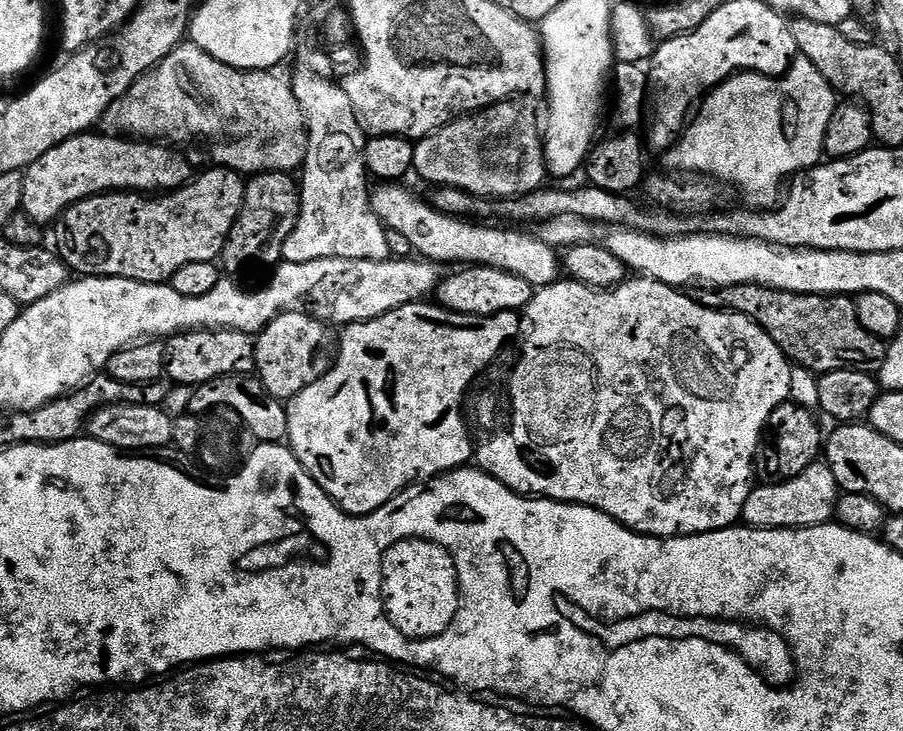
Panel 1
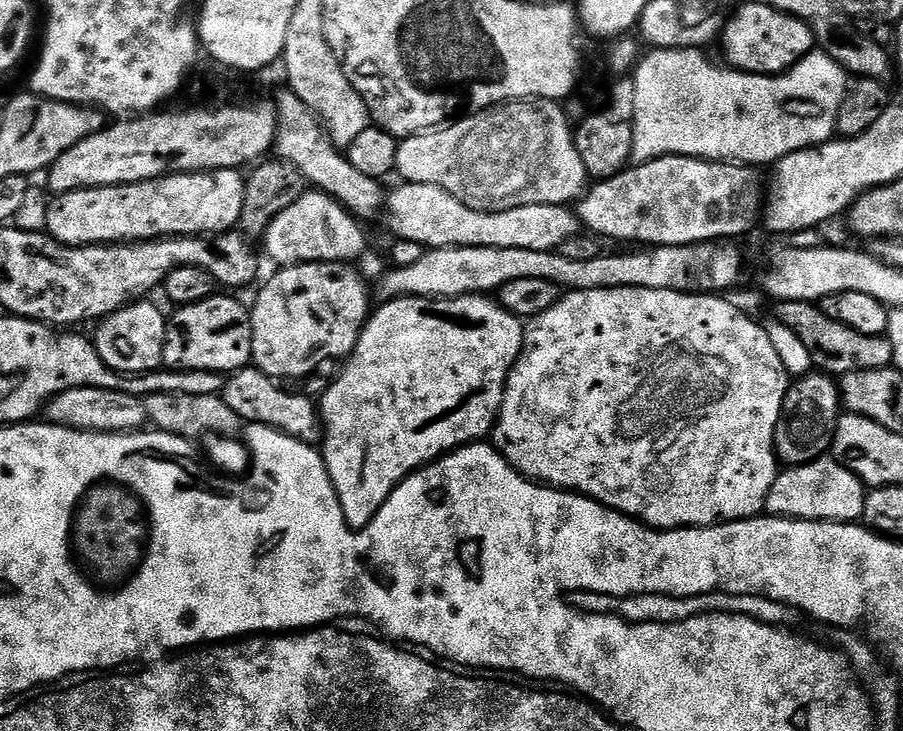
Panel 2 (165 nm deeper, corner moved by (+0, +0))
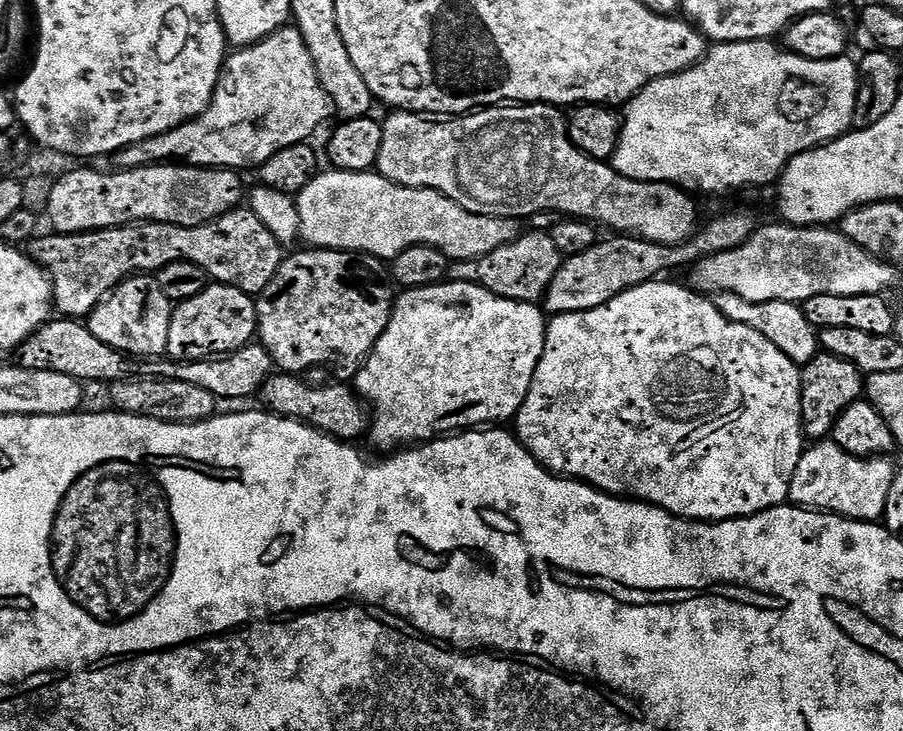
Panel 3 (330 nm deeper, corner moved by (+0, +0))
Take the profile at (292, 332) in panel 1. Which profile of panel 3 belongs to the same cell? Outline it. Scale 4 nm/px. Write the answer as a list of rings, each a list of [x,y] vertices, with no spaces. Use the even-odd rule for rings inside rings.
[[[309,247],[308,252],[296,252],[285,255],[284,261],[278,266],[274,278],[255,297],[256,302],[256,330],[258,333],[258,343],[270,354],[273,365],[279,371],[291,372],[293,374],[308,374],[311,368],[320,368],[323,364],[341,364],[344,368],[355,369],[367,360],[368,355],[374,350],[378,338],[386,330],[386,326],[392,317],[392,305],[394,303],[393,293],[388,293],[388,288],[363,264],[365,261],[354,252],[336,252],[332,248]]]

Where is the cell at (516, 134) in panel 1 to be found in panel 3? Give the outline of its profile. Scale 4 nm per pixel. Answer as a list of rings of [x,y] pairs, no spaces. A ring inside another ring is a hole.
[[[513,103],[511,106],[493,106],[482,108],[463,116],[451,118],[433,118],[427,114],[418,112],[402,112],[392,110],[388,117],[382,120],[382,150],[378,152],[376,168],[381,176],[390,182],[401,184],[407,188],[429,188],[440,192],[446,198],[450,198],[458,206],[470,210],[479,216],[506,216],[509,218],[530,218],[542,211],[558,211],[568,218],[579,218],[589,222],[599,222],[601,225],[609,224],[611,231],[626,236],[639,236],[646,242],[658,242],[659,244],[681,244],[695,235],[701,227],[700,208],[691,200],[685,189],[674,184],[651,184],[648,180],[631,180],[612,167],[611,163],[590,158],[582,150],[574,146],[574,142],[568,136],[568,121],[565,113],[559,107],[550,104],[521,104]]]

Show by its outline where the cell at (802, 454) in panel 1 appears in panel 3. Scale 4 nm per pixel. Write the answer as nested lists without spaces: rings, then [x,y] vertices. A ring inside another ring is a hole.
[[[819,351],[809,364],[800,368],[800,421],[804,423],[804,435],[809,441],[820,442],[831,437],[832,427],[838,422],[840,415],[852,404],[857,403],[865,395],[866,376],[854,362],[846,362],[846,358],[838,358],[826,351]]]

